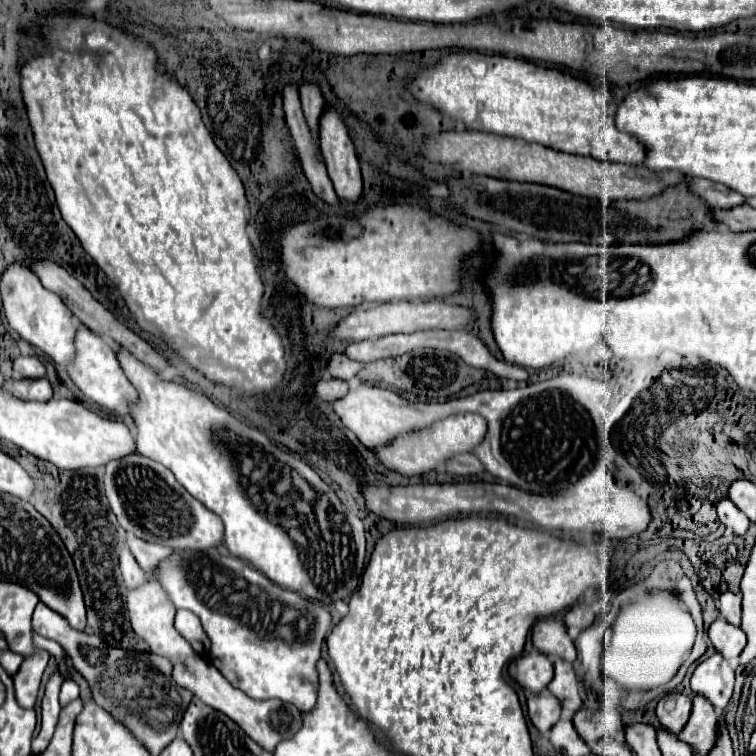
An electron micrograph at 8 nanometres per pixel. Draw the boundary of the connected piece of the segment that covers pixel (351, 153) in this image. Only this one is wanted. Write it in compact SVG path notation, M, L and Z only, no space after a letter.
M333 109L321 115L319 143L321 143L325 167L337 191L337 197L347 203L359 201L363 193L359 161L357 161L353 143L347 135L347 129Z

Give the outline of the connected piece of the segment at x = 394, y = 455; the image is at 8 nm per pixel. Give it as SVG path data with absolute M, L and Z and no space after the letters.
M457 413L449 419L443 419L431 425L427 431L417 431L411 435L397 437L389 447L377 447L375 455L383 461L385 467L401 473L401 475L421 475L433 471L437 465L443 465L445 459L453 457L455 453L471 451L479 441L483 441L487 431L487 421L475 413Z

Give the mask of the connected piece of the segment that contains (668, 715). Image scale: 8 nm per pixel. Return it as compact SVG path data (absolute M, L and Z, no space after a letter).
M669 693L657 703L657 719L671 733L679 733L691 715L691 699L683 693Z

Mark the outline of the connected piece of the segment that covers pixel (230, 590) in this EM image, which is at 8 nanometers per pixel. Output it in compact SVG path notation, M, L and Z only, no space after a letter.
M217 549L207 551L175 551L171 557L157 563L151 575L167 591L167 597L177 609L193 611L211 639L211 663L221 671L221 675L245 691L253 699L281 699L293 703L299 711L311 711L315 707L317 695L317 671L315 663L321 657L321 645L331 627L331 615L323 605L313 605L301 595L281 589L255 569L245 559L233 555L221 555Z

